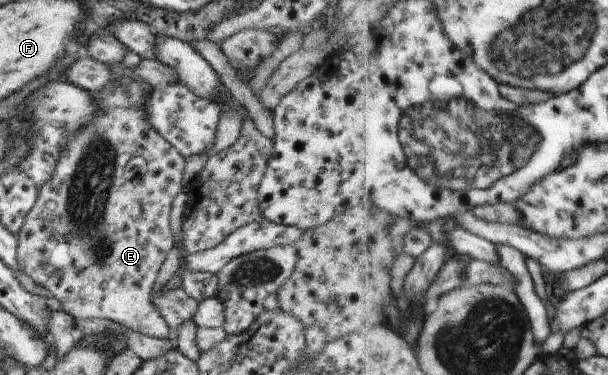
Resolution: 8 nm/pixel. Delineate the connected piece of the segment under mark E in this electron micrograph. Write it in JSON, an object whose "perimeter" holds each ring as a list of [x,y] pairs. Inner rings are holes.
{"perimeter":[[[131,80],[129,83],[122,84],[117,82],[112,86],[105,86],[96,92],[87,91],[96,104],[95,114],[84,125],[81,126],[76,132],[73,132],[67,139],[66,144],[60,149],[58,153],[53,173],[50,178],[36,191],[36,198],[34,204],[29,208],[29,211],[24,215],[23,225],[20,227],[16,235],[16,260],[18,263],[19,271],[22,271],[31,277],[31,281],[39,287],[43,287],[45,291],[51,293],[53,299],[59,301],[61,310],[68,313],[74,320],[77,318],[97,318],[97,319],[110,319],[111,321],[123,324],[125,327],[131,328],[133,331],[154,337],[154,338],[167,338],[170,331],[165,320],[161,317],[159,310],[154,307],[151,293],[152,287],[156,281],[156,275],[160,270],[166,253],[171,249],[173,244],[172,229],[169,228],[169,212],[171,209],[171,201],[179,191],[183,190],[183,176],[184,159],[172,148],[165,139],[159,129],[153,129],[148,122],[148,113],[144,108],[144,100],[150,95],[151,88],[148,84],[141,86],[140,80]],[[131,159],[141,159],[147,161],[151,165],[151,179],[149,179],[149,171],[145,175],[145,171],[141,171],[141,181],[145,181],[145,197],[141,197],[141,209],[143,211],[103,211],[103,209],[111,209],[115,205],[115,197],[107,197],[107,189],[113,183],[111,175],[119,175],[121,167],[131,161]]]}

